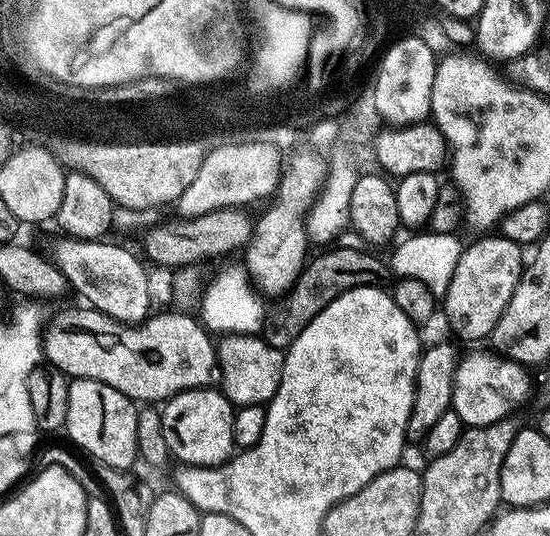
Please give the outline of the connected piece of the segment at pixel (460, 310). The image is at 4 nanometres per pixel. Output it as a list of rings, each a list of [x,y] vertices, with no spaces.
[[[484,235],[480,241],[466,245],[459,255],[456,271],[444,296],[446,317],[450,325],[466,341],[483,341],[500,323],[504,307],[512,299],[512,291],[520,283],[524,268],[523,246],[501,235]]]

